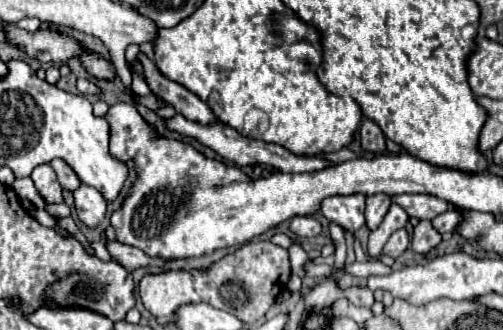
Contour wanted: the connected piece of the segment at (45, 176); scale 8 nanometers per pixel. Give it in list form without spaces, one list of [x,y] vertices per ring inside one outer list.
[[[47,163],[35,167],[33,173],[31,173],[31,179],[33,179],[39,195],[45,199],[45,203],[49,203],[49,205],[63,203],[63,195],[61,195],[63,187],[59,185],[59,181],[55,177],[55,171]]]

